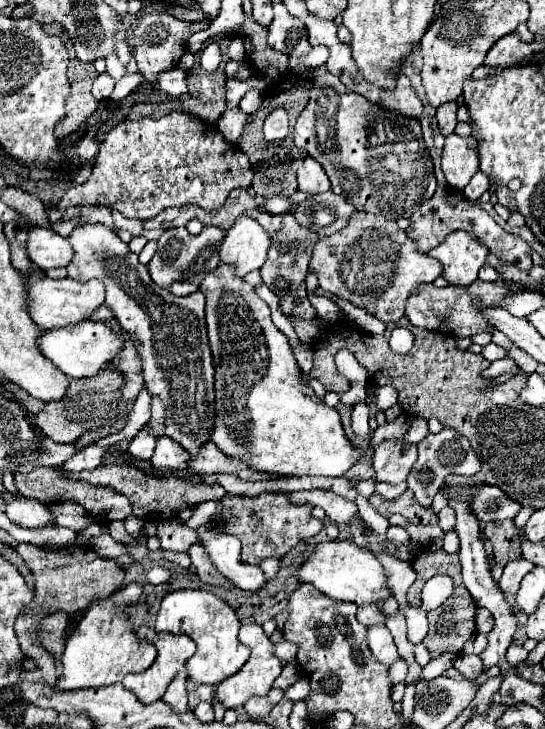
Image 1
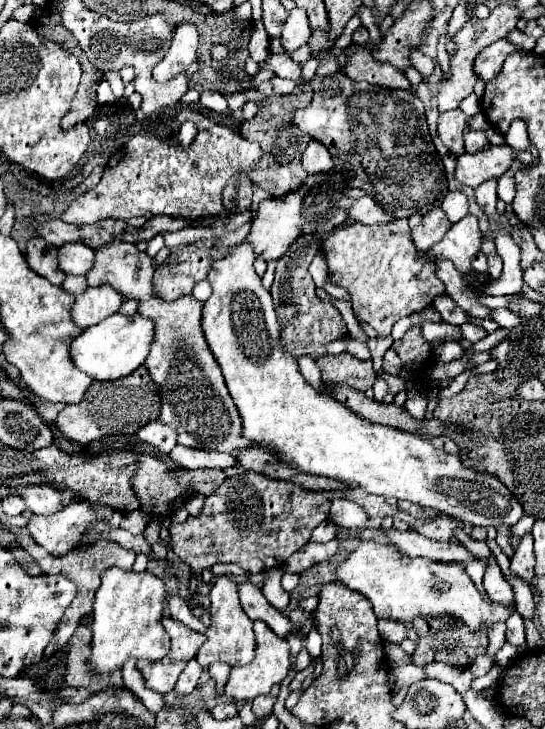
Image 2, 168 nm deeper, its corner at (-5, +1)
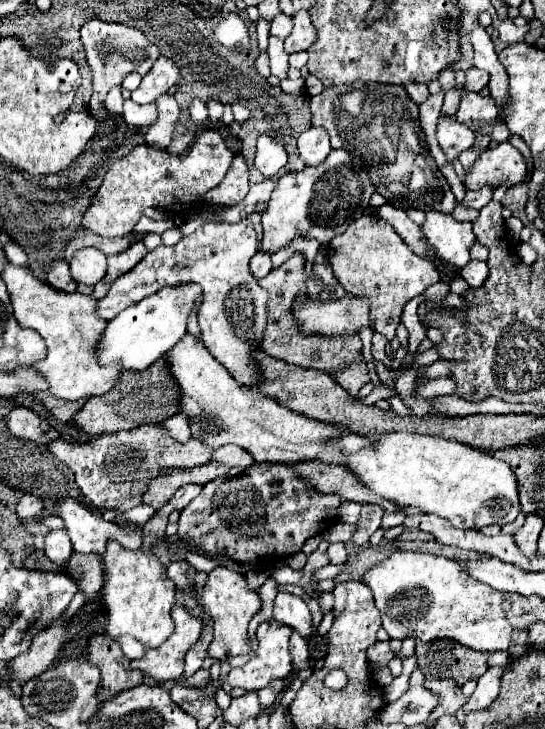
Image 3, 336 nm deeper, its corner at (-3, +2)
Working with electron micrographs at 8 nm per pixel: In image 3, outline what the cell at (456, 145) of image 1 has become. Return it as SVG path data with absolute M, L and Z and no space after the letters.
M502 142L480 154L472 172L466 174L464 184L468 190L478 190L486 184L492 188L498 188L500 184L514 186L524 182L526 174L528 166L522 154L510 142Z

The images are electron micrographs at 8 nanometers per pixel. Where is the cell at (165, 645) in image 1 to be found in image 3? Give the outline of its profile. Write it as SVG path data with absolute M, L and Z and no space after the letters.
M176 604L172 608L172 618L174 618L176 630L162 644L162 648L144 648L142 658L130 660L132 668L146 672L160 682L182 676L184 654L198 640L202 632L202 618L190 616L190 612L182 604Z

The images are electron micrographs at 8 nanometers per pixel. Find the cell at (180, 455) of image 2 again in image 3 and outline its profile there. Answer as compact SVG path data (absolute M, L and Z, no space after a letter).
M226 444L226 446L220 446L216 452L214 452L214 458L216 462L222 462L226 466L240 466L240 468L246 468L246 466L252 466L256 460L240 446L234 446L234 444Z

